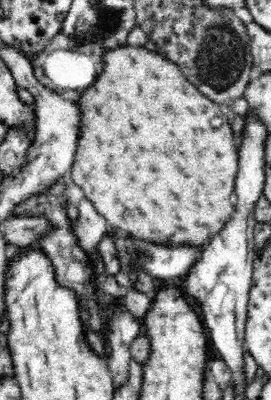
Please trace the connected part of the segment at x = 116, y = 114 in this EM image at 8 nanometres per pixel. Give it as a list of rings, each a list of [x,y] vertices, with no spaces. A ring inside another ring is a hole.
[[[126,46],[111,49],[103,54],[105,57],[105,70],[93,84],[91,90],[82,91],[80,96],[83,102],[83,130],[79,140],[79,150],[75,154],[72,168],[69,172],[73,181],[83,188],[84,196],[93,202],[95,208],[107,219],[111,229],[121,228],[132,238],[138,238],[156,246],[201,246],[211,242],[214,236],[225,228],[225,224],[231,220],[236,209],[235,203],[235,180],[238,172],[238,150],[235,143],[235,133],[229,122],[230,117],[224,107],[213,102],[191,83],[183,74],[183,70],[169,59],[155,51],[149,51],[144,47]]]

